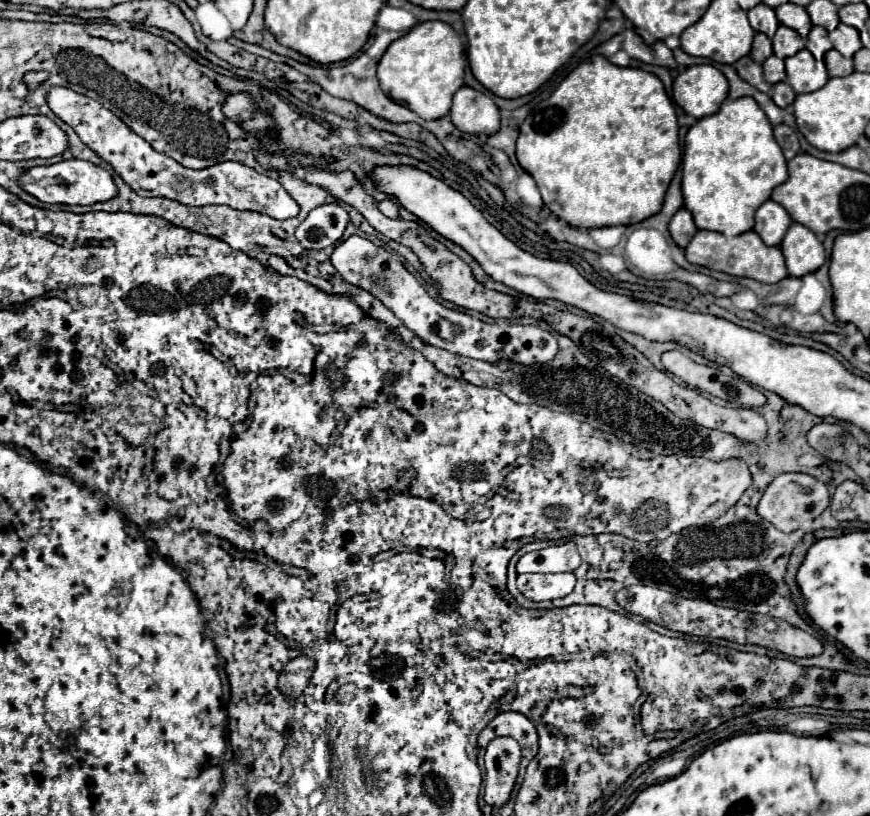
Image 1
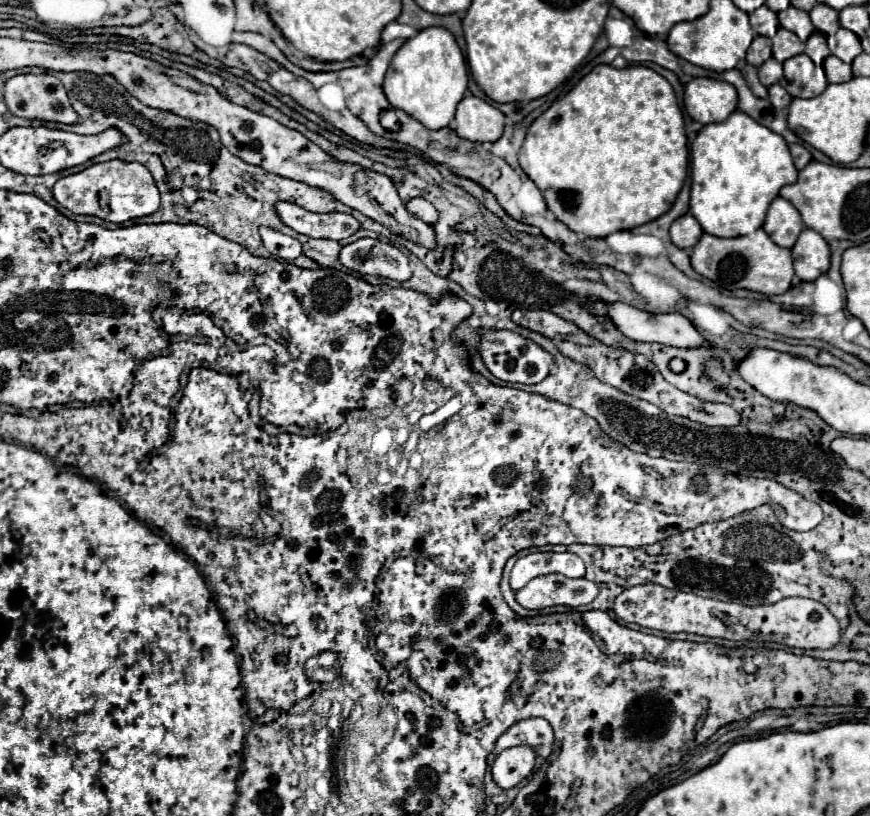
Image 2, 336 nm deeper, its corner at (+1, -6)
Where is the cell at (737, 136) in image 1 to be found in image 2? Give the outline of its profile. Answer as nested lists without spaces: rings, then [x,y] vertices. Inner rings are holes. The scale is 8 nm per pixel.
[[[734,111],[722,123],[706,125],[692,143],[692,197],[690,197],[690,213],[698,219],[704,233],[716,237],[740,237],[748,235],[762,227],[766,219],[766,211],[778,191],[784,185],[796,183],[798,171],[792,163],[792,155],[788,151],[788,143],[782,135],[770,131],[768,127],[756,123],[750,115],[742,111]]]

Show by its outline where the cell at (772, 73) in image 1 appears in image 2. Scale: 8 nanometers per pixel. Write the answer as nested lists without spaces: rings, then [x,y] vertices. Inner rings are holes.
[[[768,59],[758,67],[758,77],[760,77],[760,83],[766,87],[778,83],[782,77],[782,63],[778,63],[776,59]]]

